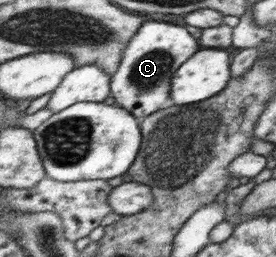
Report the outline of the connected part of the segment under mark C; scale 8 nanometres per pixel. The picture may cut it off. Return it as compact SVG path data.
M142 23L142 31L130 38L130 47L122 50L122 67L113 73L110 95L115 105L125 108L130 115L145 118L166 107L170 97L171 78L182 62L188 61L198 51L198 43L188 35L183 24Z

